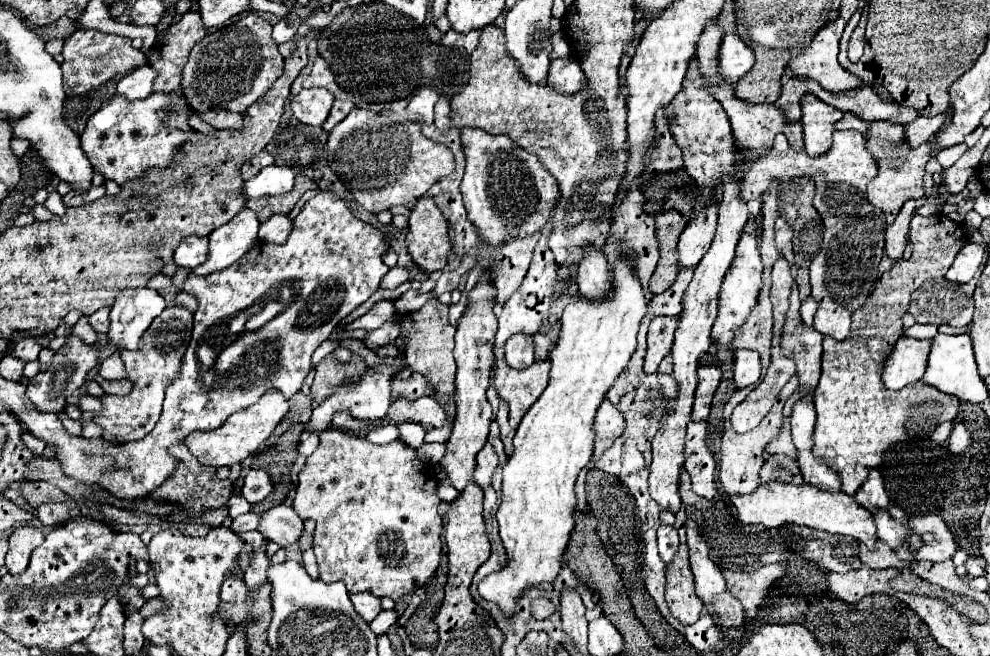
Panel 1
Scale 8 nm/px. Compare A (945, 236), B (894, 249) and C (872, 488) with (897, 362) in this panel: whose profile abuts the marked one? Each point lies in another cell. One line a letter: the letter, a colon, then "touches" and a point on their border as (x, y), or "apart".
A: touches (883, 369)
B: apart
C: apart

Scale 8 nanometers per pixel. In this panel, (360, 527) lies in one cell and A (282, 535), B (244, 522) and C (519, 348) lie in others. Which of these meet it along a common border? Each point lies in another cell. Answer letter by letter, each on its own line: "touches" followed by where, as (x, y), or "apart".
A: touches (297, 514)
B: apart
C: apart

